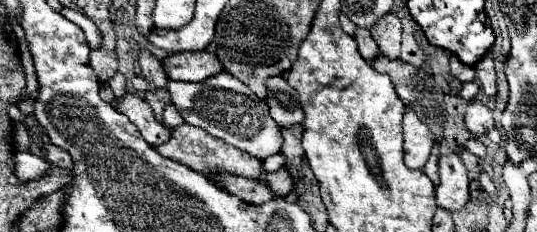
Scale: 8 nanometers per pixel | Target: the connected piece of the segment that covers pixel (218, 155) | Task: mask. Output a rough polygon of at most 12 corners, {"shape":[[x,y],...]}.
{"shape":[[179,125],[155,147],[167,159],[211,177],[229,171],[259,179],[261,161]]}

